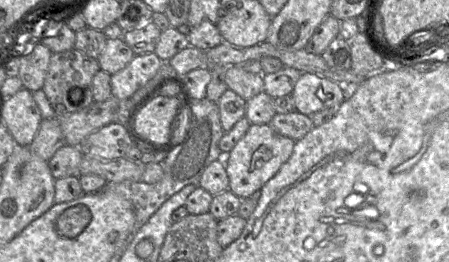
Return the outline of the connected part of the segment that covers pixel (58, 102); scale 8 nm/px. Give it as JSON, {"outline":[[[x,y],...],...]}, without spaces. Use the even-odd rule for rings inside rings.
{"outline":[[[75,48],[51,54],[42,90],[55,115],[80,111],[93,102],[92,80],[99,70],[97,59],[89,57]]]}

